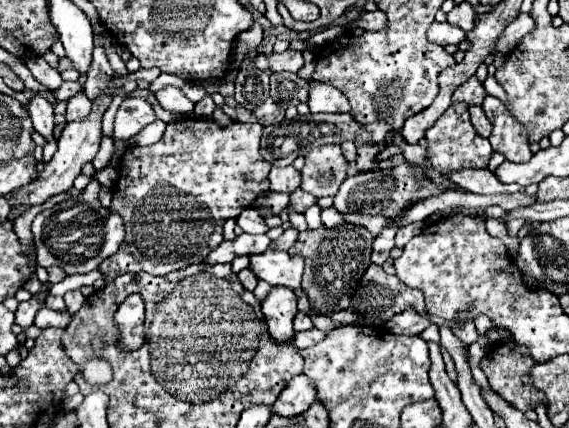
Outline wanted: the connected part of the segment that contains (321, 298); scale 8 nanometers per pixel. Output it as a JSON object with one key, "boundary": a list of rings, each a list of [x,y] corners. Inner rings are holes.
{"boundary":[[[352,223],[340,225],[336,229],[306,229],[298,235],[296,243],[290,247],[290,255],[300,255],[306,263],[304,277],[302,277],[302,291],[306,293],[310,301],[310,313],[312,315],[330,315],[338,313],[350,307],[352,295],[362,279],[362,273],[370,265],[370,247],[372,247],[374,235],[366,227],[358,227]],[[336,239],[344,239],[346,245],[330,245],[336,243]]]}

